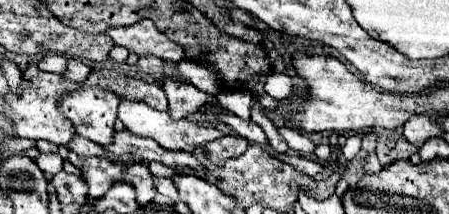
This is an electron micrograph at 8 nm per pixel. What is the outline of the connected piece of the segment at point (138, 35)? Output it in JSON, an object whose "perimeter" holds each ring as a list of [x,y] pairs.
{"perimeter":[[[149,19],[137,21],[127,27],[111,27],[109,37],[115,45],[123,45],[137,55],[151,53],[173,63],[185,59],[185,49],[181,49],[179,43],[171,41],[165,33],[161,33]]]}

